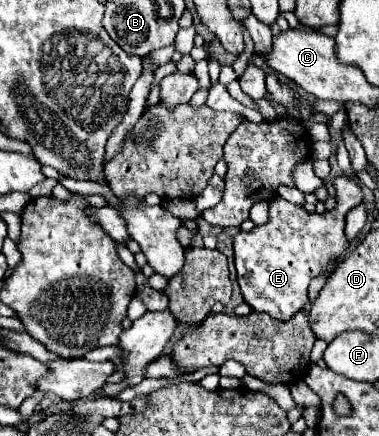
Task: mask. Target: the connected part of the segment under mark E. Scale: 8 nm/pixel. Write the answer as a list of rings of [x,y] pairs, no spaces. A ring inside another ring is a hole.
[[[341,175],[335,179],[335,191],[337,191],[337,207],[333,211],[325,211],[323,215],[319,213],[305,213],[299,205],[293,205],[281,197],[273,197],[269,203],[269,223],[261,227],[253,227],[253,231],[243,233],[239,231],[233,239],[233,249],[235,249],[235,267],[237,267],[237,281],[243,293],[243,299],[247,305],[253,307],[253,311],[267,313],[279,321],[291,319],[297,311],[301,311],[309,297],[307,297],[307,287],[313,277],[317,277],[327,261],[335,255],[341,255],[347,247],[349,241],[343,233],[345,227],[345,217],[347,213],[363,201],[363,191],[361,185],[347,175]]]

